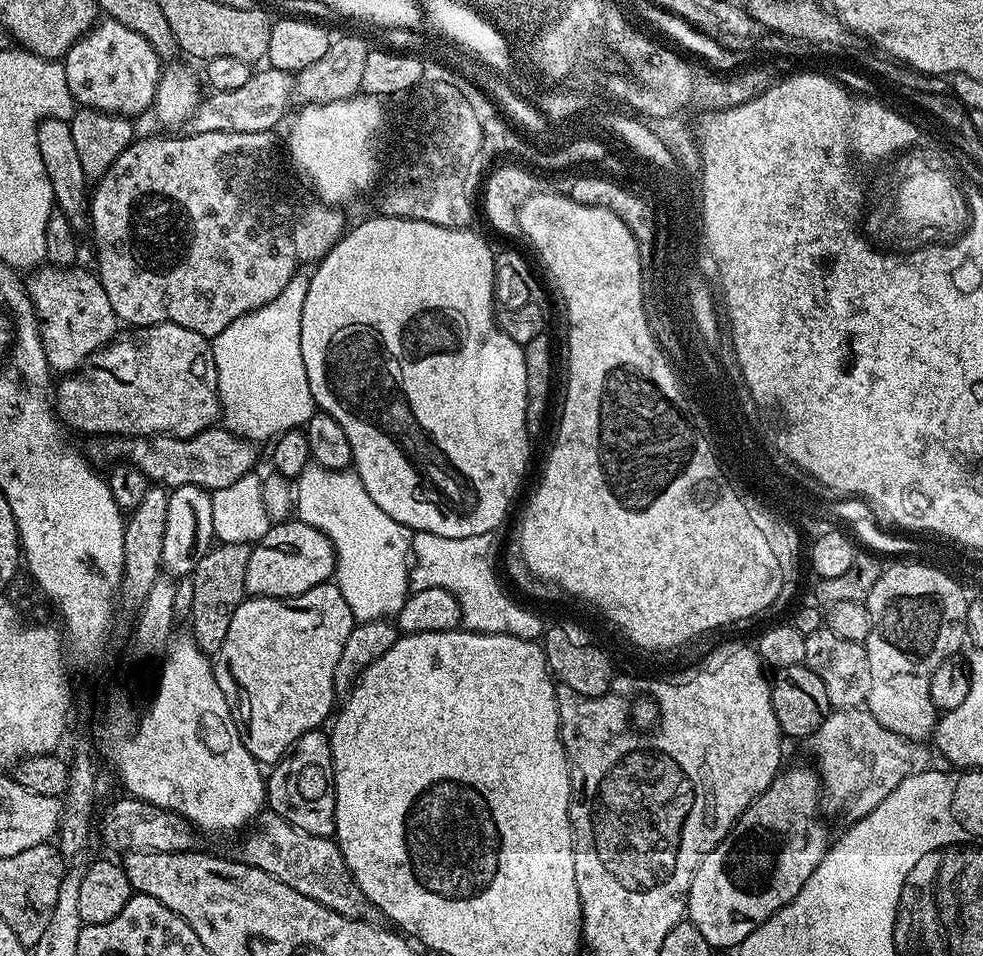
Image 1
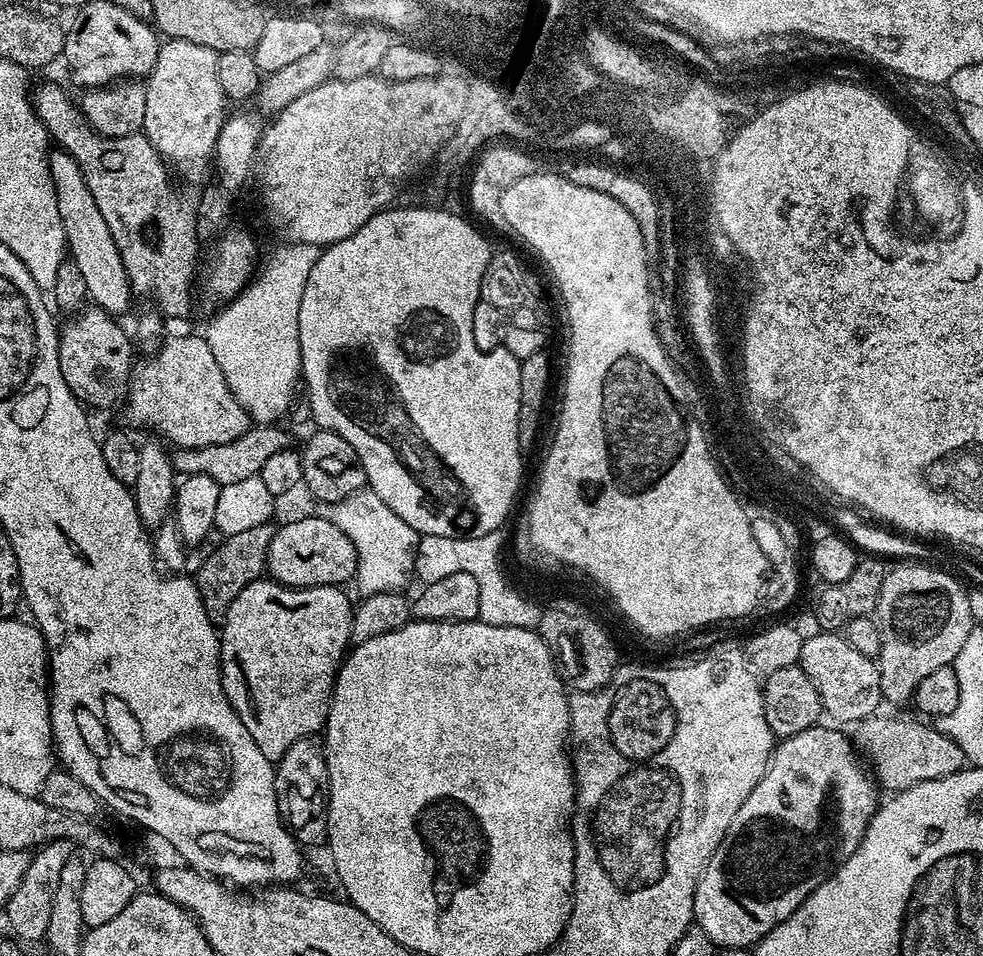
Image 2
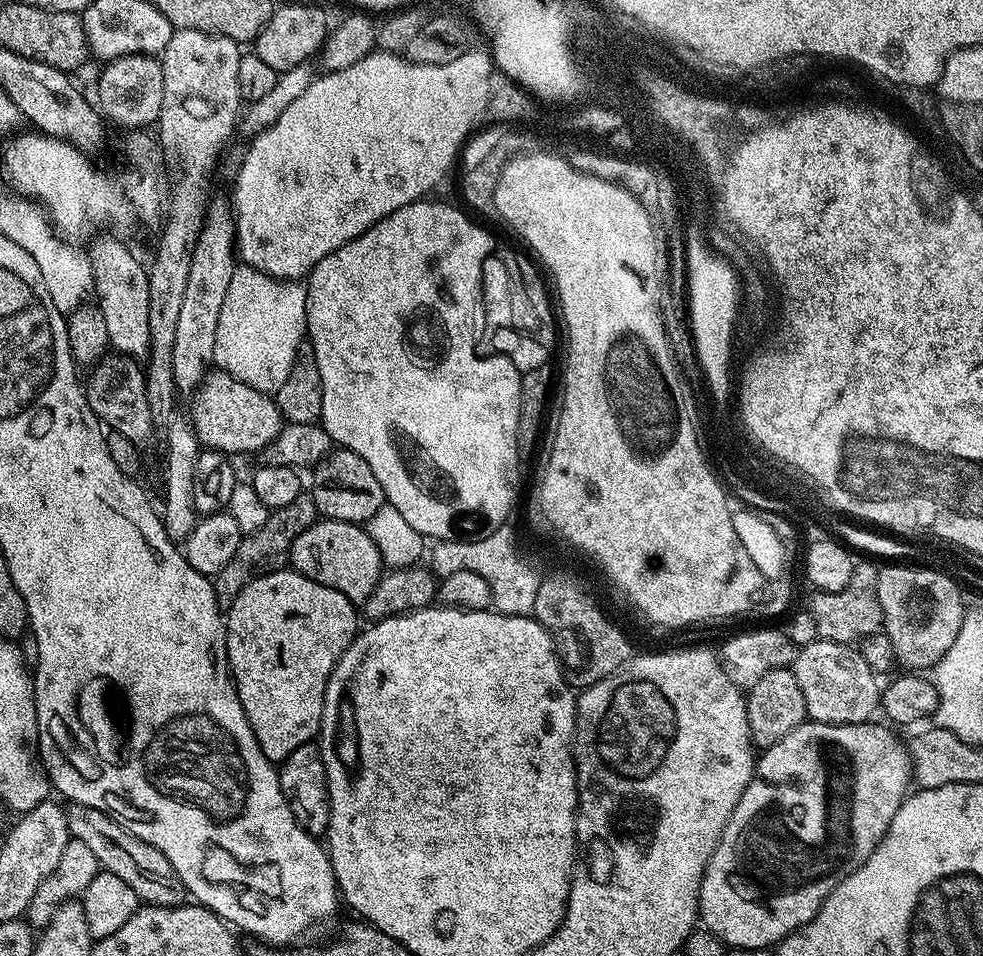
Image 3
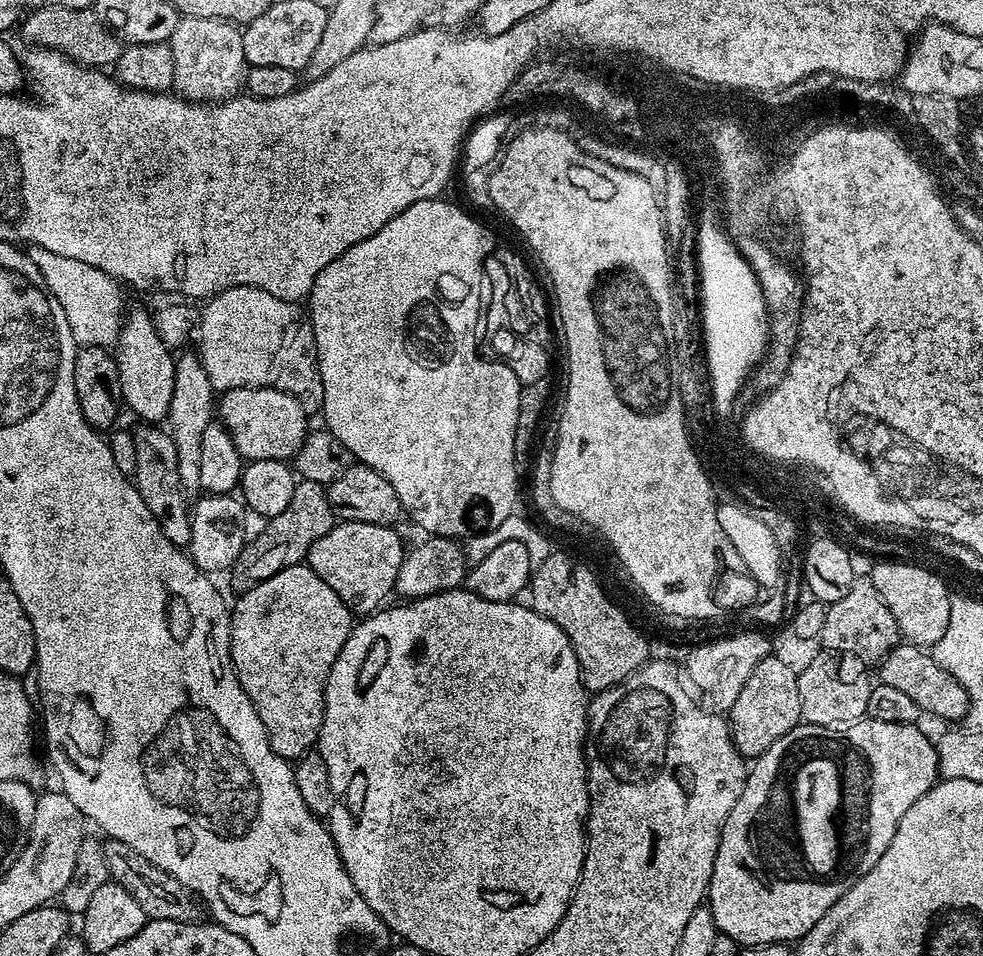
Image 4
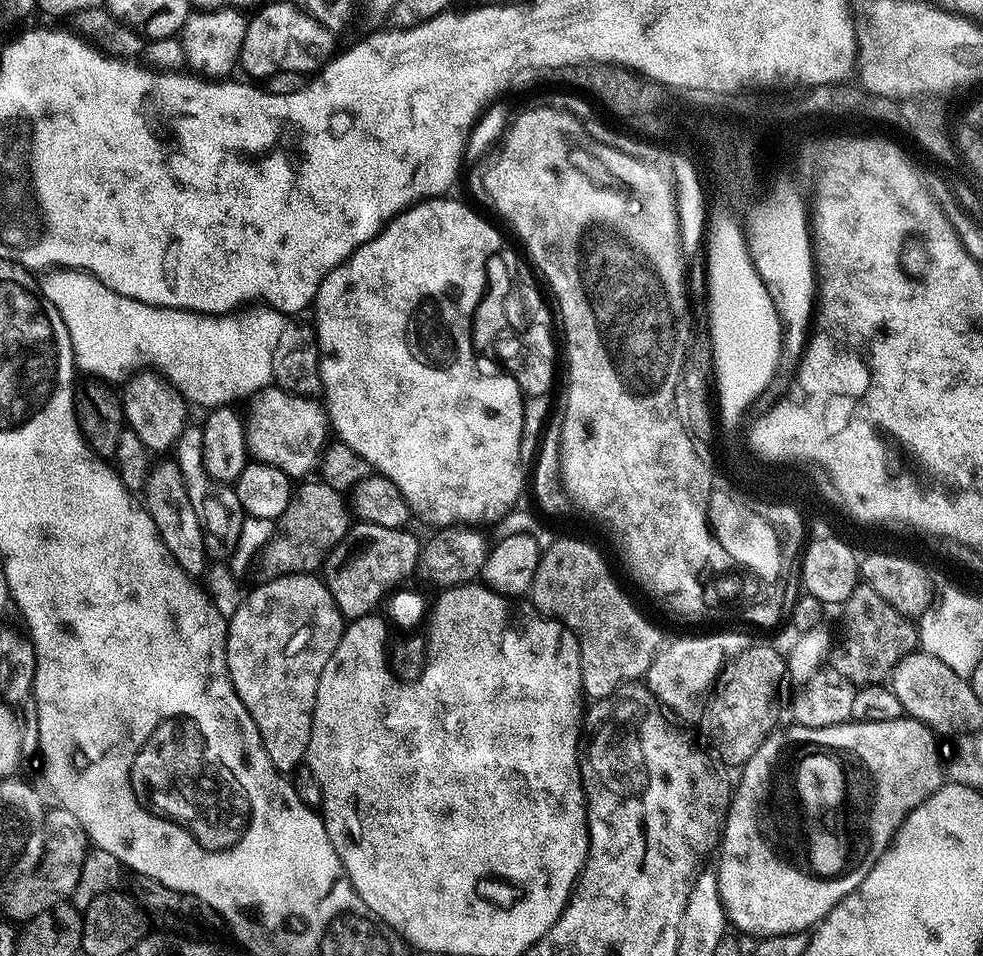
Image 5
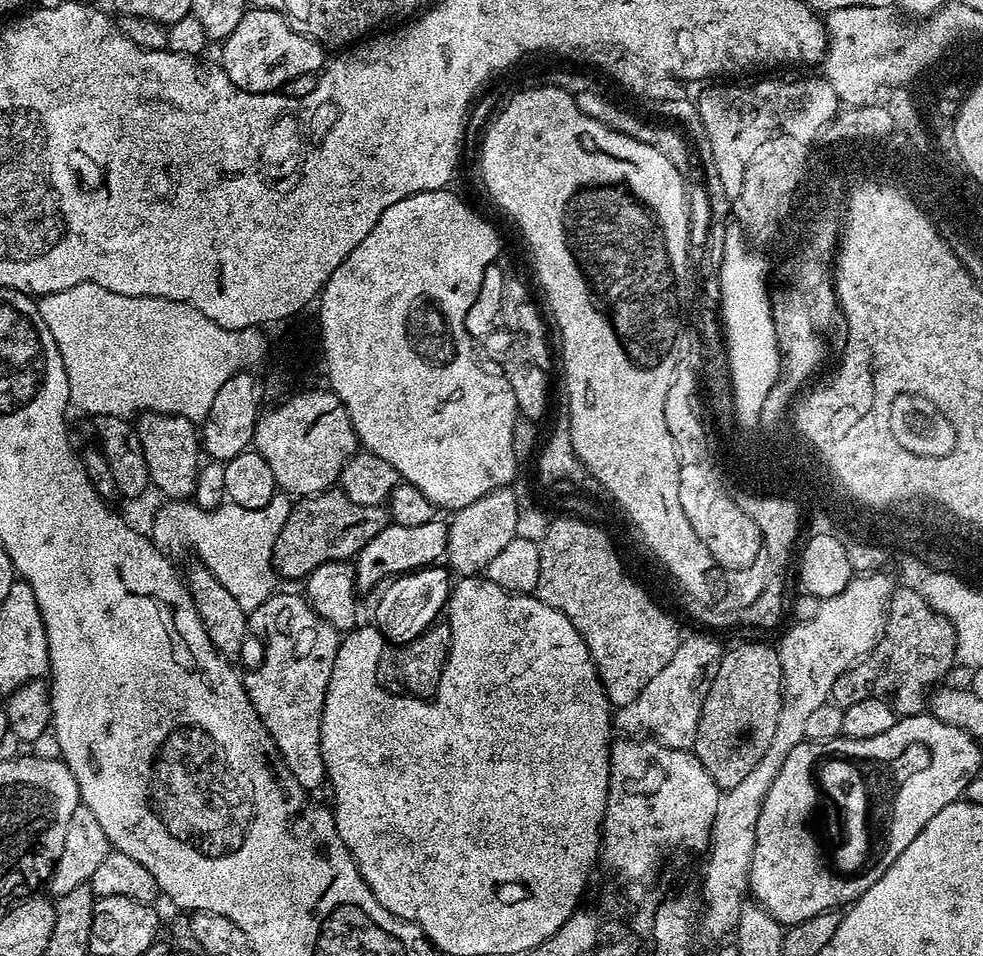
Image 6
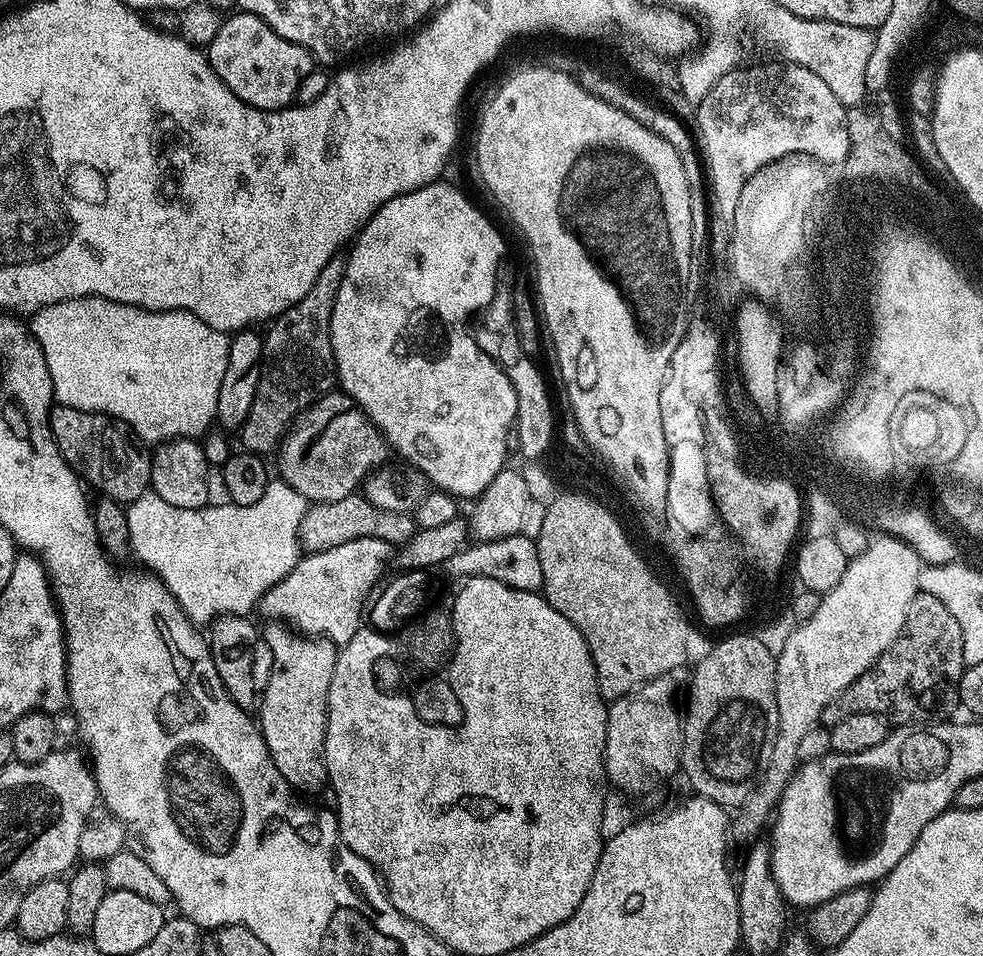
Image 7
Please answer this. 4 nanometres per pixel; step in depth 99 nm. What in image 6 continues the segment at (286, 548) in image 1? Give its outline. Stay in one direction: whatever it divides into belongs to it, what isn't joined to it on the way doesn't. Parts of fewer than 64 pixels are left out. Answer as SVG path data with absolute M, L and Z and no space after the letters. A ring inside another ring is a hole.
M443 519L422 522L422 526L402 526L389 523L354 558L357 589L379 589L385 582L416 569L435 565L445 559L448 550L448 526Z

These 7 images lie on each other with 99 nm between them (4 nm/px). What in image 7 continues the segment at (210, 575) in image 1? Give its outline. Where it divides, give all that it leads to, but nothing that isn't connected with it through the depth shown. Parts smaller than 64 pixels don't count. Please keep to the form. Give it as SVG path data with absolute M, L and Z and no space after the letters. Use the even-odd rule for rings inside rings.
M363 494L338 498L338 502L312 504L302 518L299 547L305 553L334 550L342 542L354 542L358 538L378 538L389 546L403 546L418 531L416 521L409 513L382 510L371 505Z

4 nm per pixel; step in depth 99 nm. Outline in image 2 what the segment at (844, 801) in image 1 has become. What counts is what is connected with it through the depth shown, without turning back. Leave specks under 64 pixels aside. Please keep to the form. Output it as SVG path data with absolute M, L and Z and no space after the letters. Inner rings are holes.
M873 714L865 720L857 720L851 725L850 739L879 787L883 791L885 788L885 793L895 794L910 786L918 786L918 782L946 778L946 774L954 774L965 767L966 761L958 744L931 723L919 719L891 720L888 716L880 715Z

